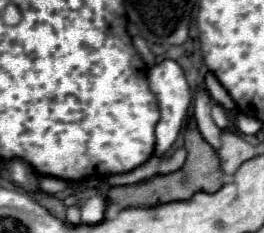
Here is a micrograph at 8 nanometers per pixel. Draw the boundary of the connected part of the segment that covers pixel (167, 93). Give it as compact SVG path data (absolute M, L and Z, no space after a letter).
M172 59L154 65L148 73L148 83L160 105L160 123L156 125L156 157L162 157L176 141L188 105L192 101L184 71Z

